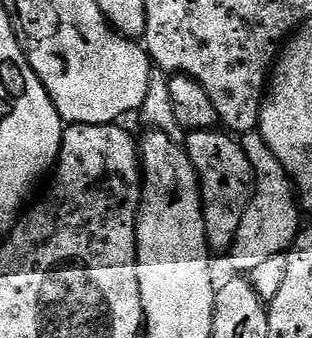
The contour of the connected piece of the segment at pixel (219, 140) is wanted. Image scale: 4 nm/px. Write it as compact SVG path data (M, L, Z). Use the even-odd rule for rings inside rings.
M208 128L190 132L183 143L185 152L197 167L197 180L201 184L201 221L205 227L206 245L214 253L228 253L241 225L241 213L247 204L245 195L248 192L250 195L255 180L251 162L241 148L240 139L225 130Z

